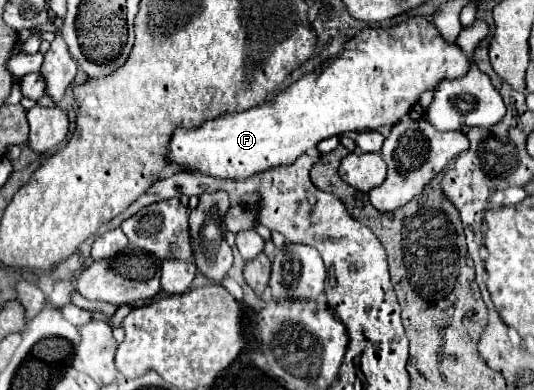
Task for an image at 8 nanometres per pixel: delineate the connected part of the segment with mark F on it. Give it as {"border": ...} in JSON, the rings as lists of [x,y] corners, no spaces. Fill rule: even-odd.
{"border":[[[412,18],[392,28],[366,28],[346,44],[338,58],[290,84],[282,94],[274,96],[272,102],[268,100],[238,114],[222,114],[216,120],[206,120],[198,128],[176,128],[168,144],[166,162],[176,164],[180,172],[204,174],[222,180],[246,180],[270,168],[292,164],[298,156],[306,154],[308,148],[316,148],[330,136],[394,126],[410,112],[424,90],[434,90],[440,80],[458,78],[466,74],[466,70],[468,62],[464,54],[460,54],[460,48],[446,44],[436,26],[424,18]]]}

